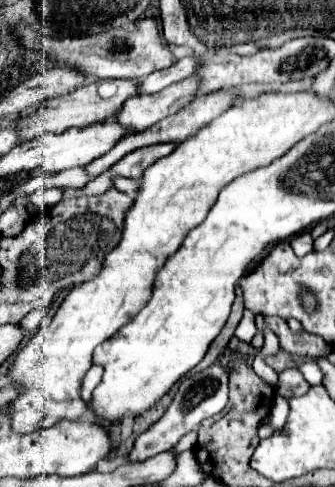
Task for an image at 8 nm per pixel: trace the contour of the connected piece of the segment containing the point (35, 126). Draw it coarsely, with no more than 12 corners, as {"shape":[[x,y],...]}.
{"shape":[[98,79],[38,105],[24,139],[116,117],[136,79]]}

